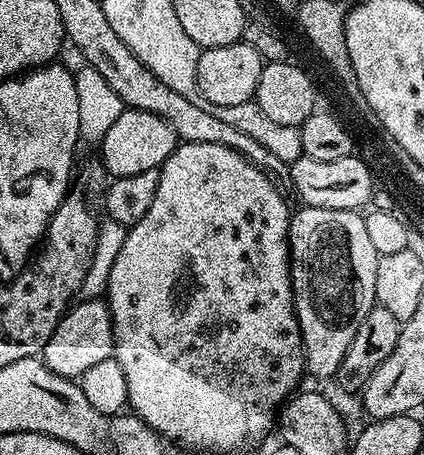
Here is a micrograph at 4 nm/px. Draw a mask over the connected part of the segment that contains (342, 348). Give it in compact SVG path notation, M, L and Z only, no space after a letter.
M309 208L293 211L288 221L288 250L292 257L292 297L296 307L298 326L304 347L304 367L316 376L335 377L354 333L362 326L362 318L370 314L377 303L376 275L378 257L374 245L366 235L366 222L359 211L330 210L329 208Z

